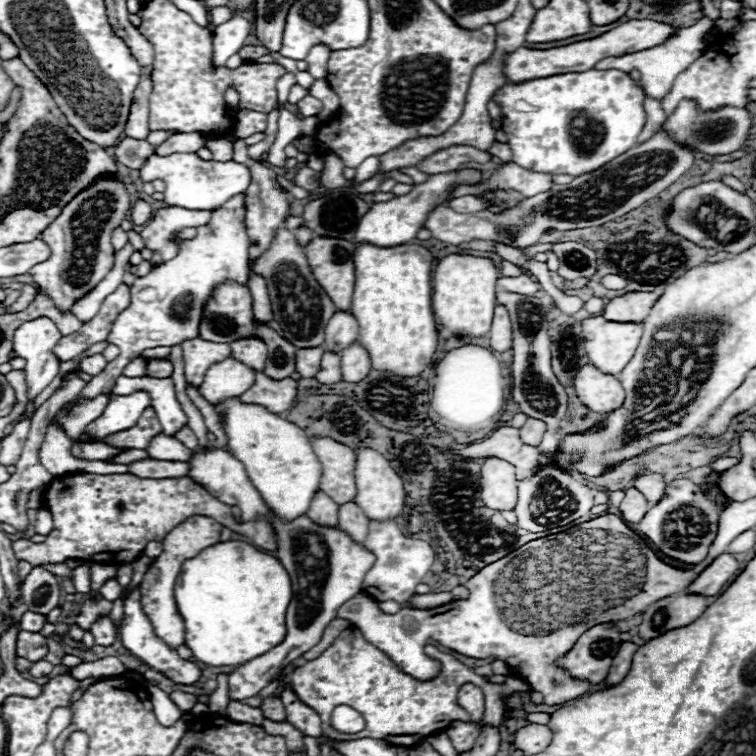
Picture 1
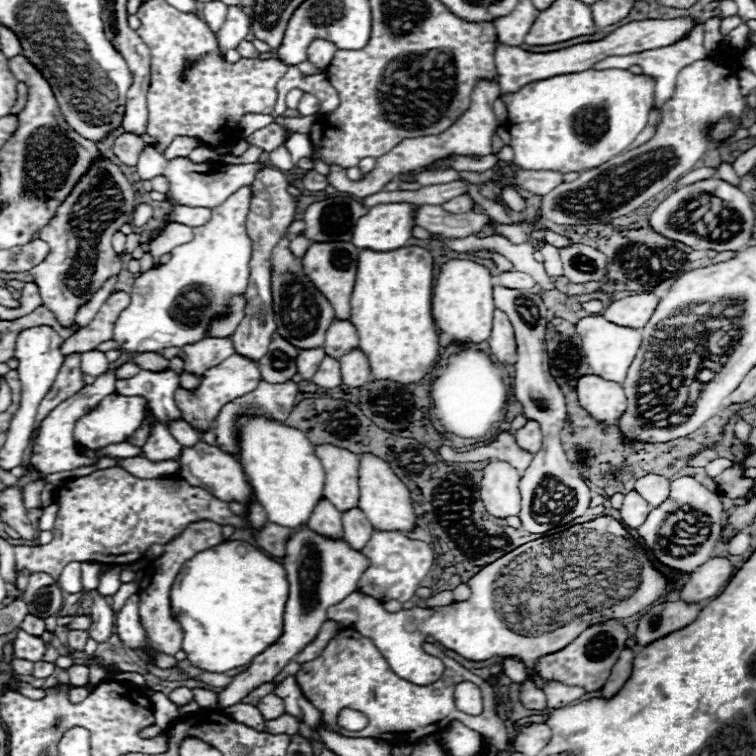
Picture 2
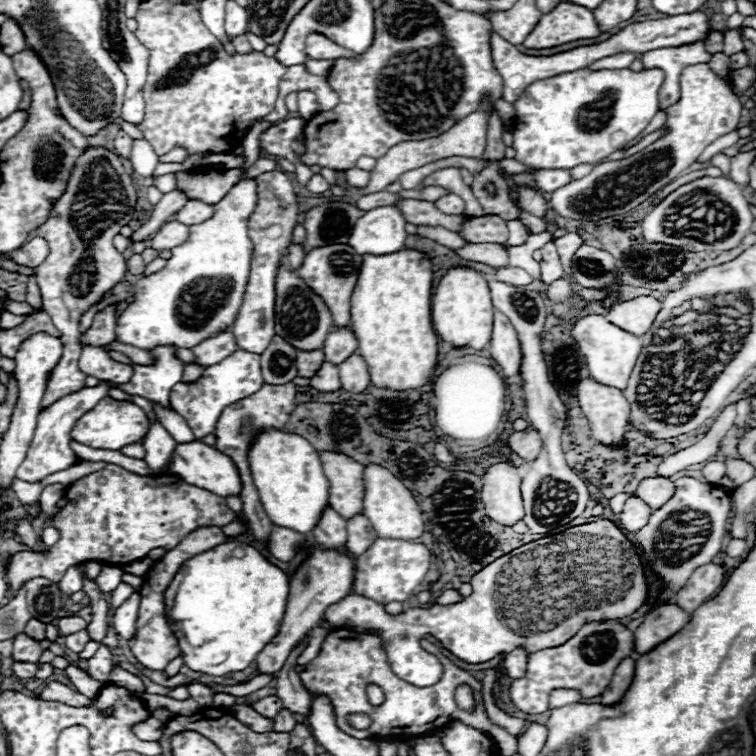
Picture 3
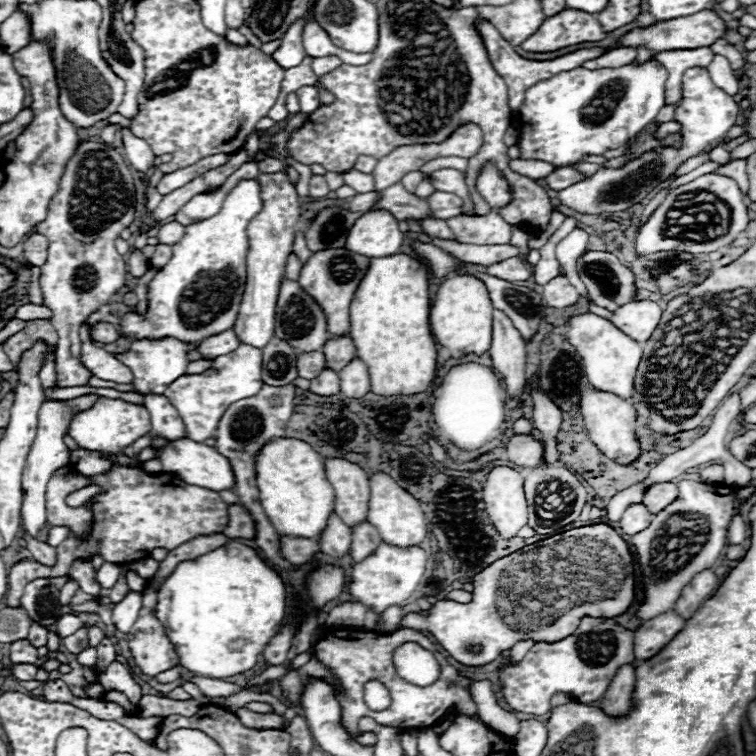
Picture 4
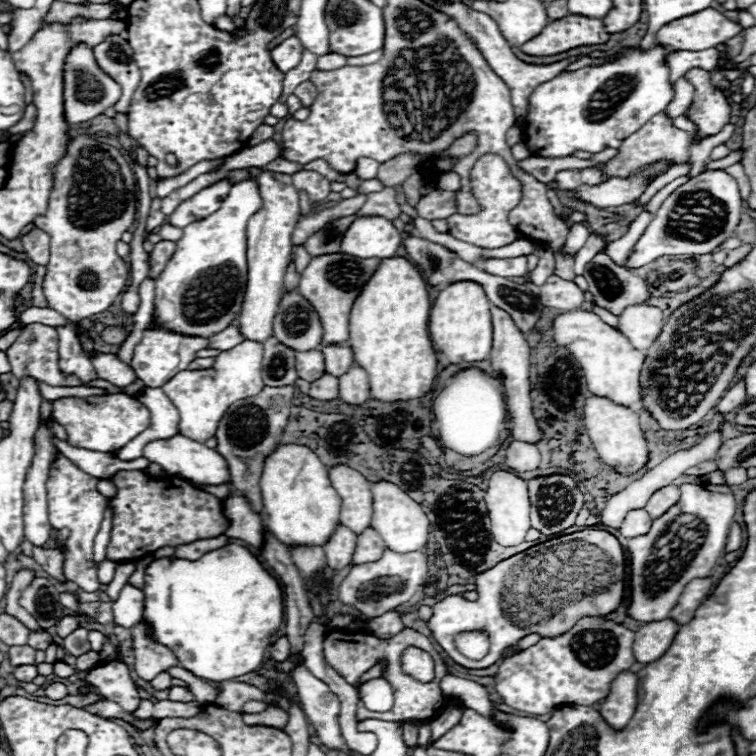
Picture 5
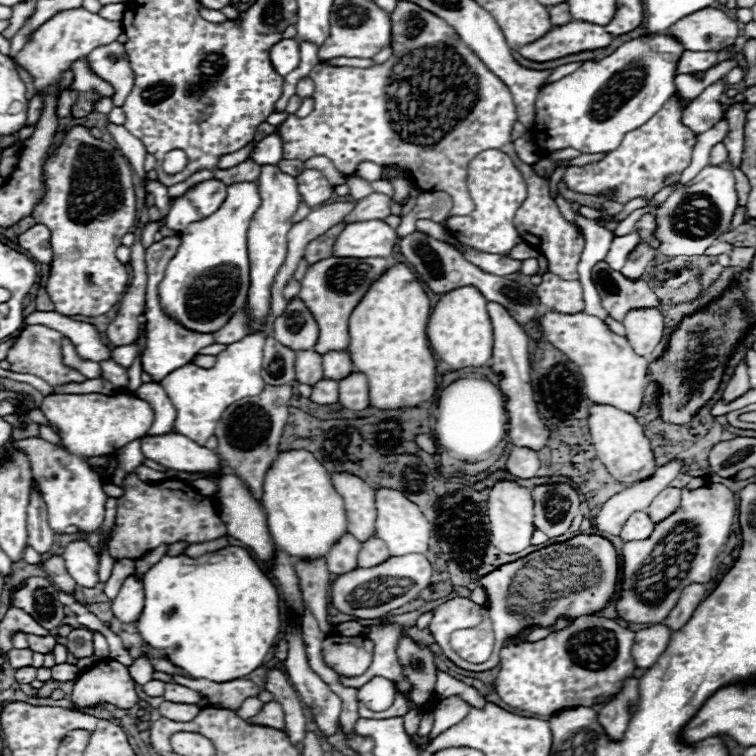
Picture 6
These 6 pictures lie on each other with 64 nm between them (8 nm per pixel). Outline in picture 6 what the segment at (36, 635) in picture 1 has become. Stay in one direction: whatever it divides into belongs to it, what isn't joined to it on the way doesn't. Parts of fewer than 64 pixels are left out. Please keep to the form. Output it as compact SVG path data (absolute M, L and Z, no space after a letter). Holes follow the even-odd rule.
M10 650L10 654L6 654L8 658L8 664L18 670L18 668L24 668L24 666L30 666L32 664L32 650Z

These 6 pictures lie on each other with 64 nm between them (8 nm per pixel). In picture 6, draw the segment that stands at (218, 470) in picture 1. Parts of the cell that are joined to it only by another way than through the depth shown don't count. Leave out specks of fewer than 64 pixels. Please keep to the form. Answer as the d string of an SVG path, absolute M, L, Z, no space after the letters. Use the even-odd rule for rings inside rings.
M162 434L162 436L144 436L140 444L142 454L148 460L154 460L166 468L182 470L182 472L218 472L222 460L216 452L190 442L190 438L178 434Z

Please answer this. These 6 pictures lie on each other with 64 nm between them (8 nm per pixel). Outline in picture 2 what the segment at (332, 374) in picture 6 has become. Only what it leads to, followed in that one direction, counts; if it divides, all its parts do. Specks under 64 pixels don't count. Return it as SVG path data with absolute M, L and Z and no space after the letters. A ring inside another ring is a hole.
M334 320L334 326L330 326L330 330L326 332L326 342L322 348L324 348L326 356L336 358L336 360L340 360L350 350L358 348L358 332L356 332L354 324Z

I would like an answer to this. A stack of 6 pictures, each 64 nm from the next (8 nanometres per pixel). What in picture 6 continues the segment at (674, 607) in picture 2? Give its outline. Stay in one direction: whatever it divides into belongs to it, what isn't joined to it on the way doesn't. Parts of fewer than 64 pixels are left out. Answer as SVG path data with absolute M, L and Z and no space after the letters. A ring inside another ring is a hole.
M664 624L658 626L650 626L646 630L636 632L634 638L634 646L632 646L632 658L634 664L640 670L648 670L656 664L656 660L662 656L662 652L666 650L666 644L670 640L670 630L666 630Z

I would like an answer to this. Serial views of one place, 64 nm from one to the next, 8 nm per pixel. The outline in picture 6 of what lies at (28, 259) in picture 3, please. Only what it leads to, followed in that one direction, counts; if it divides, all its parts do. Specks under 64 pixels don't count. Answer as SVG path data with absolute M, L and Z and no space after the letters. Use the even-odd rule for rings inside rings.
M34 224L28 232L18 236L18 244L30 252L36 262L50 264L52 246L50 246L50 230L44 224Z

